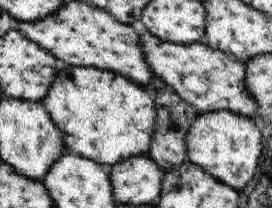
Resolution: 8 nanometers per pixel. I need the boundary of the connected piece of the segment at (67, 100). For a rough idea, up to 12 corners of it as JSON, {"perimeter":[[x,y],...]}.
{"perimeter":[[67,66],[43,106],[66,150],[149,156],[155,106],[121,74]]}

